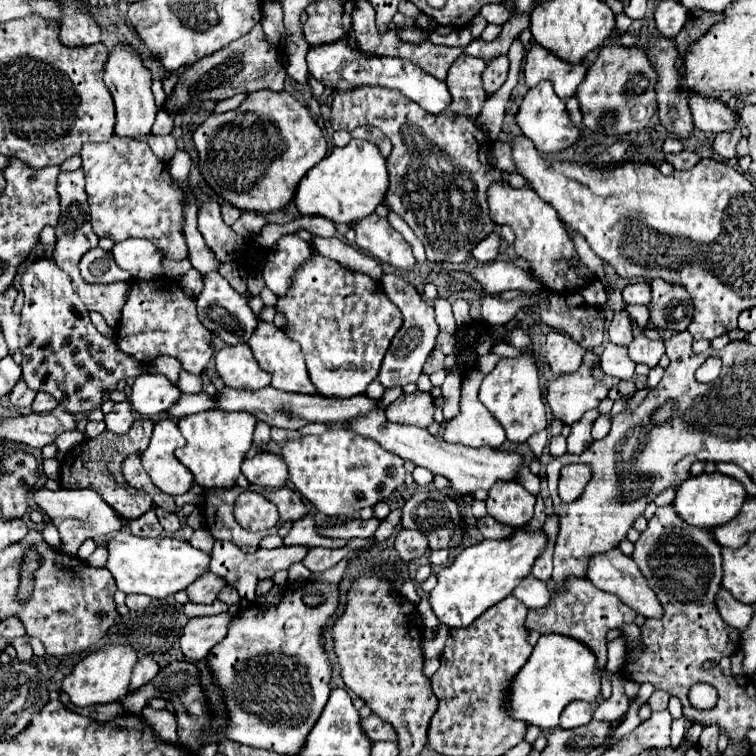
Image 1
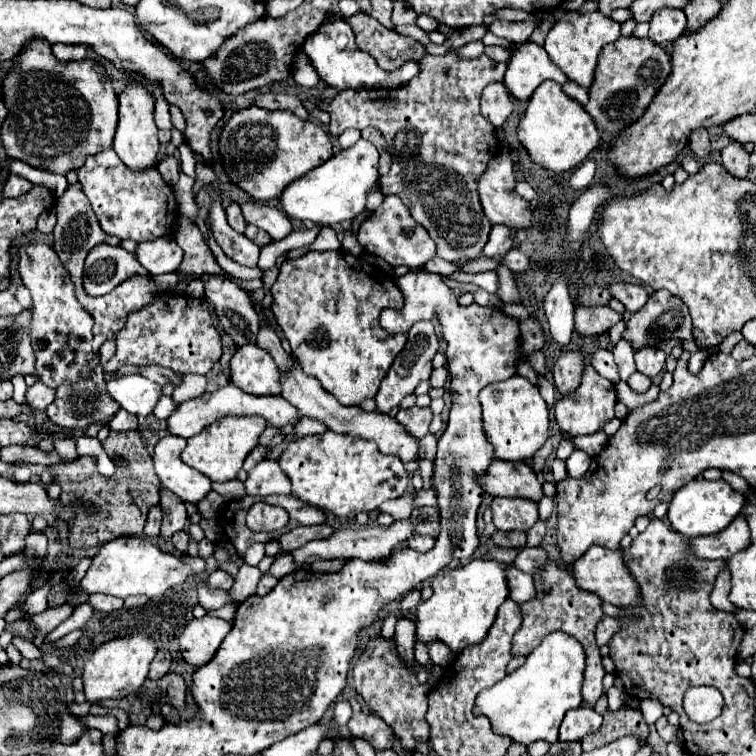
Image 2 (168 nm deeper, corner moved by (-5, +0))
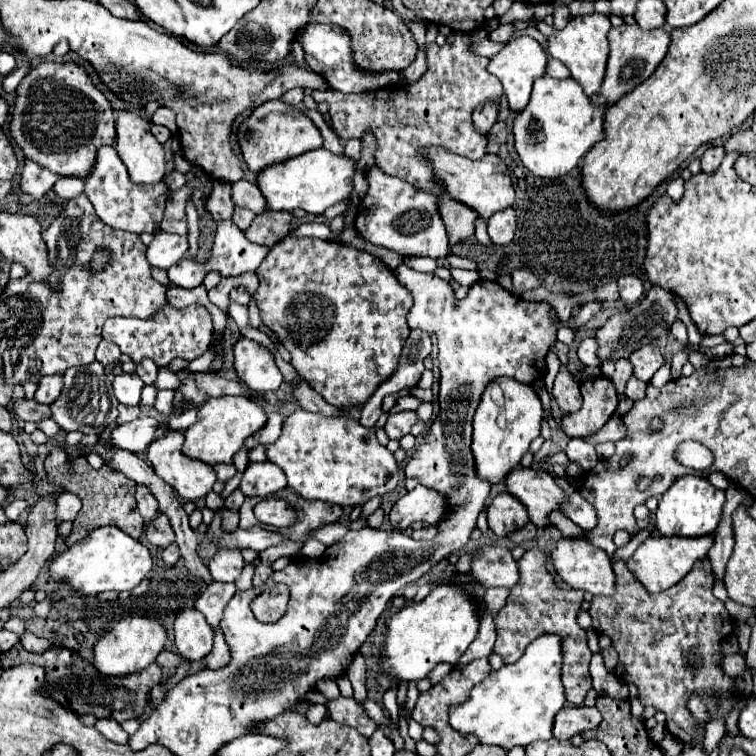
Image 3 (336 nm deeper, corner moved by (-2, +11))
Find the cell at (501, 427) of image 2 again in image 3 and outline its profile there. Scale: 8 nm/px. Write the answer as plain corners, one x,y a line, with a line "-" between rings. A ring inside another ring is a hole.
499,377
497,383
503,389
503,405
491,401
491,395
485,395
483,391
481,403
473,419
473,445
471,445
479,475
491,483
499,483
513,467
521,463
521,457
527,453
531,441
539,437
543,419
541,401
531,385
523,385
511,377

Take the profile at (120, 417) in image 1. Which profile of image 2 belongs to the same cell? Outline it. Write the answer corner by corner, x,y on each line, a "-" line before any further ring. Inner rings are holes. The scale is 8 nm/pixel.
120,408
118,416
110,422
110,430
114,432
126,432
126,430
138,430
138,418
134,414
128,414
124,408

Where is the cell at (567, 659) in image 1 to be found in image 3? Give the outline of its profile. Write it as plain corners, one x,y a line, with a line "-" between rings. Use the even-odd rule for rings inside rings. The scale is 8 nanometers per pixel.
543,633
535,639
521,659
511,665
503,665
491,671
487,679
471,689
469,699
463,705
449,709
449,723
461,735
473,733
483,745
501,745
511,749
515,745
529,745
531,741
551,739
551,725
567,699
563,693
561,669
563,669
563,649
559,635

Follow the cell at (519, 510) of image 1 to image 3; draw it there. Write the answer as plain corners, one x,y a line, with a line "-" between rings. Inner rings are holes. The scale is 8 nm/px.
499,493
487,507
487,521
495,535
507,535
529,521
527,507
517,497
511,497
511,493

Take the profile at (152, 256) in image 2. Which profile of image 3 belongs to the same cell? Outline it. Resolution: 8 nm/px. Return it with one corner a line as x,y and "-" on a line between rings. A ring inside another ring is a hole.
157,231
153,241
147,245
147,261
151,265
155,265
155,267
169,269
179,259
185,257
187,249
189,249
187,237
181,237
181,235
175,235
175,233

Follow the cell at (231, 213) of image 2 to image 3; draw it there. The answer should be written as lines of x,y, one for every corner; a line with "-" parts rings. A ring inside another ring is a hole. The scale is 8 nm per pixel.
235,207
235,211
233,211
233,217
231,217
231,221
241,229
241,231
245,231
247,227
249,227
249,223
253,221
253,217
255,217
255,213
251,213
249,209
243,209
243,207

